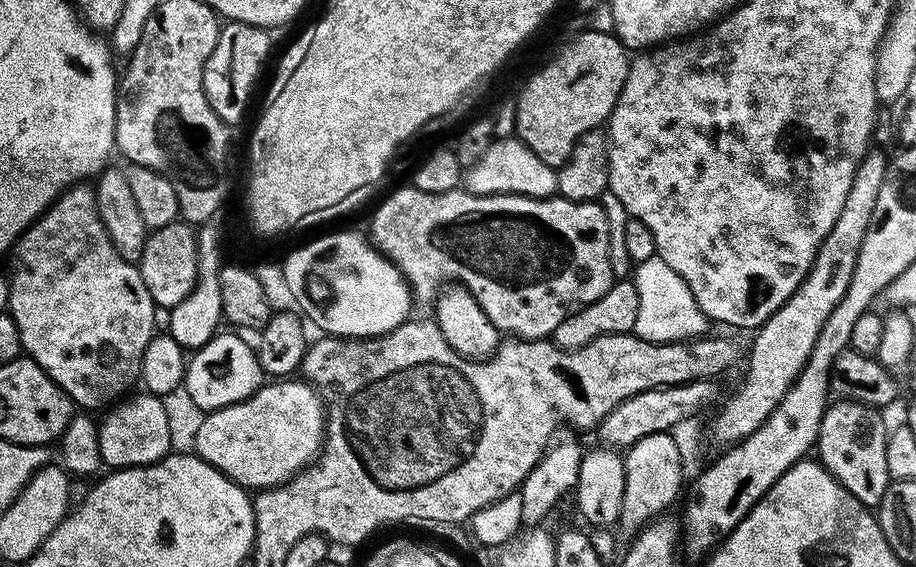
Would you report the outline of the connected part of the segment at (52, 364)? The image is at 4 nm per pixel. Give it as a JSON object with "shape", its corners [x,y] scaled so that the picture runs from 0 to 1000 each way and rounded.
{"shape":[[[92,321],[81,325],[72,333],[58,360],[52,362],[44,386],[37,390],[22,414],[22,422],[11,439],[12,451],[13,480],[11,478],[9,487],[9,541],[7,550],[20,575],[23,616],[34,628],[37,638],[41,638],[41,646],[46,646],[49,660],[79,704],[80,714],[92,723],[98,723],[96,720],[109,720],[112,713],[118,716],[130,707],[141,690],[139,684],[143,681],[144,668],[147,667],[148,654],[153,649],[153,633],[156,631],[157,619],[160,617],[162,605],[166,600],[166,584],[170,578],[169,550],[172,550],[172,541],[165,529],[163,513],[159,511],[152,471],[145,460],[133,455],[133,448],[129,448],[129,441],[116,413],[116,406],[111,399],[111,384],[107,377],[104,337]]]}

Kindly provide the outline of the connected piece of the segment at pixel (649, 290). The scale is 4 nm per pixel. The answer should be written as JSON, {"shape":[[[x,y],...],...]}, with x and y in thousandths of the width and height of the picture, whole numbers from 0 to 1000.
{"shape":[[[718,450],[712,451],[695,467],[692,478],[694,483],[691,483],[690,496],[698,522],[697,556],[691,578],[693,591],[717,605],[735,605],[757,598],[770,587],[767,584],[773,575],[772,557],[761,540],[748,494],[733,476],[725,457]]]}

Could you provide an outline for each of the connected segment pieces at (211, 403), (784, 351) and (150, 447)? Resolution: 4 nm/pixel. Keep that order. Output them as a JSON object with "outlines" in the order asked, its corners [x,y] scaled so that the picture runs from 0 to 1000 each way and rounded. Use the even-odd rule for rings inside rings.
{"outlines":[[[[253,582],[248,584],[241,584],[213,616],[209,623],[210,637],[205,642],[205,656],[203,649],[199,663],[199,677],[202,686],[205,683],[206,702],[216,718],[223,720],[224,728],[264,709],[270,698],[277,697],[290,670],[279,630],[278,612],[262,594],[265,591]]],[[[955,265],[943,270],[943,279],[932,307],[928,342],[924,342],[924,363],[919,363],[919,377],[915,381],[915,392],[910,395],[892,444],[891,460],[886,466],[882,489],[873,499],[871,511],[864,526],[824,587],[825,601],[821,607],[821,637],[817,642],[817,665],[810,672],[810,683],[816,690],[836,691],[841,688],[841,674],[845,672],[849,672],[858,686],[869,672],[870,660],[880,642],[880,631],[884,631],[884,617],[889,614],[897,568],[906,557],[906,547],[910,547],[919,519],[924,519],[928,504],[928,490],[932,490],[932,469],[937,464],[937,441],[941,441],[941,420],[945,420],[945,399],[950,399],[950,377],[954,377],[954,362],[959,356],[959,335],[963,335],[963,314],[967,314],[969,286],[968,273],[964,275]]],[[[163,691],[143,698],[126,711],[106,750],[110,813],[123,827],[166,818],[187,795],[188,758],[180,707]]]]}

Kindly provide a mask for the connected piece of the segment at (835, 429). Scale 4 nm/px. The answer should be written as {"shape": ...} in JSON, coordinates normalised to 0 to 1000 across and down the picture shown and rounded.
{"shape":[[[920,702],[914,709],[905,711],[900,725],[895,764],[891,774],[890,795],[893,802],[894,817],[910,841],[918,857],[932,878],[937,878],[944,892],[960,891],[961,882],[967,871],[972,841],[968,832],[968,780],[971,772],[971,757],[965,757],[965,741],[960,734],[955,718],[947,713],[940,713],[930,702]]]}

